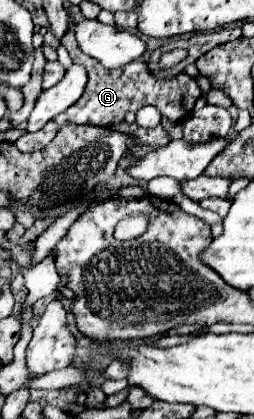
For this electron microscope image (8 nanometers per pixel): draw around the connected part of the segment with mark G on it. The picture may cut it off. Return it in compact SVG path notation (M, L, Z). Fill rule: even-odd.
M72 16L70 18L70 28L68 28L68 34L64 34L62 38L62 46L70 52L72 60L82 64L86 70L88 70L88 84L86 84L86 90L82 94L82 98L72 106L68 108L66 112L62 112L60 116L55 117L54 122L62 124L62 126L72 124L96 124L96 126L112 126L116 122L122 122L126 112L136 112L138 108L146 106L146 104L152 104L160 110L160 114L164 114L168 118L168 122L172 118L184 118L190 114L194 102L200 98L200 86L196 84L196 80L182 80L182 78L190 78L186 72L180 72L178 76L172 76L172 78L166 78L166 80L160 80L156 78L148 66L138 60L138 62L130 62L128 66L124 68L116 68L116 70L108 70L104 66L100 66L100 62L96 62L94 58L88 58L88 54L84 54L82 50L78 50L76 46L76 36L72 34L72 26L74 26L74 20Z

